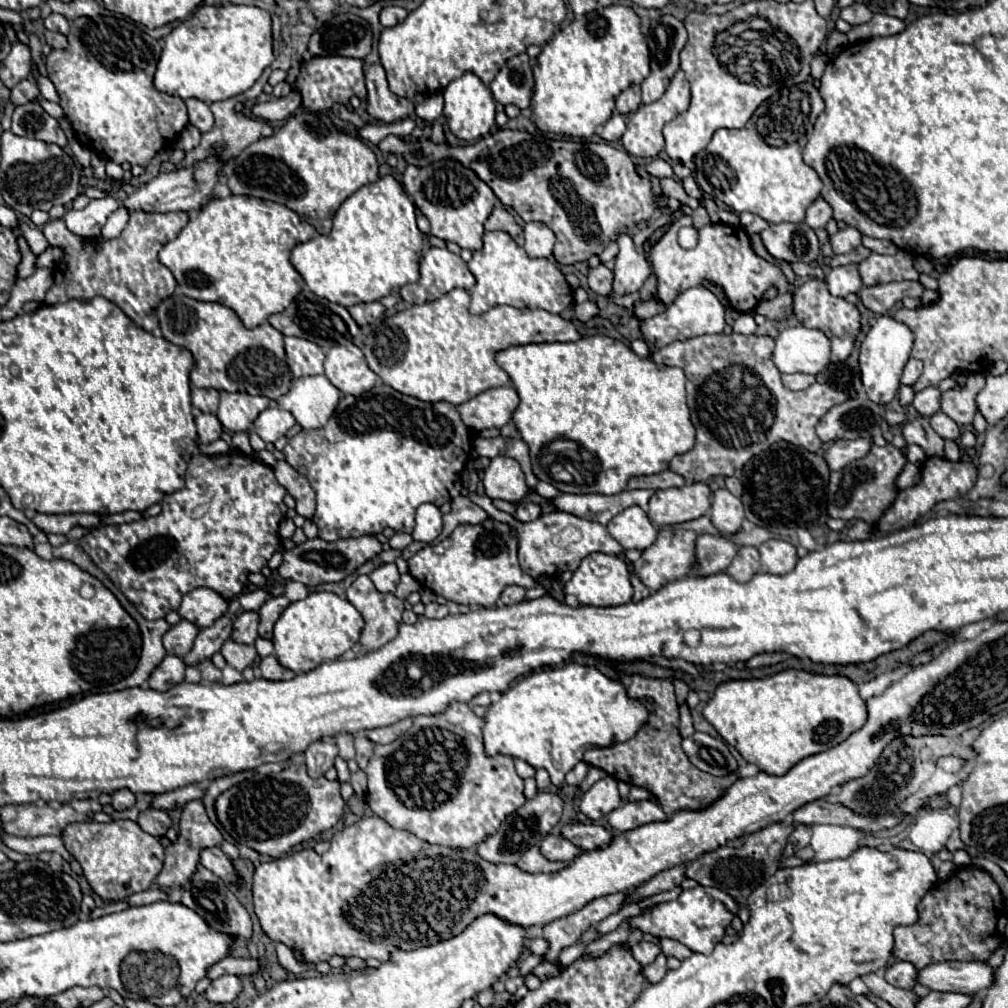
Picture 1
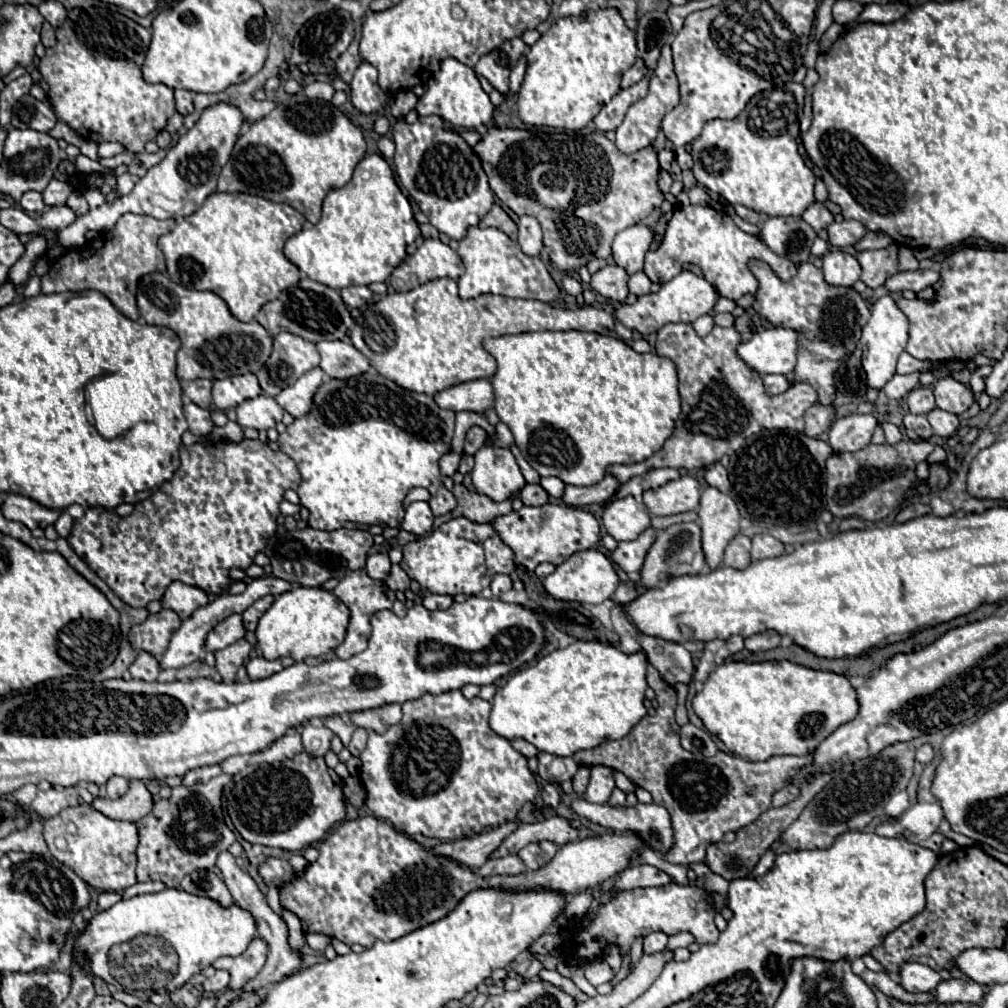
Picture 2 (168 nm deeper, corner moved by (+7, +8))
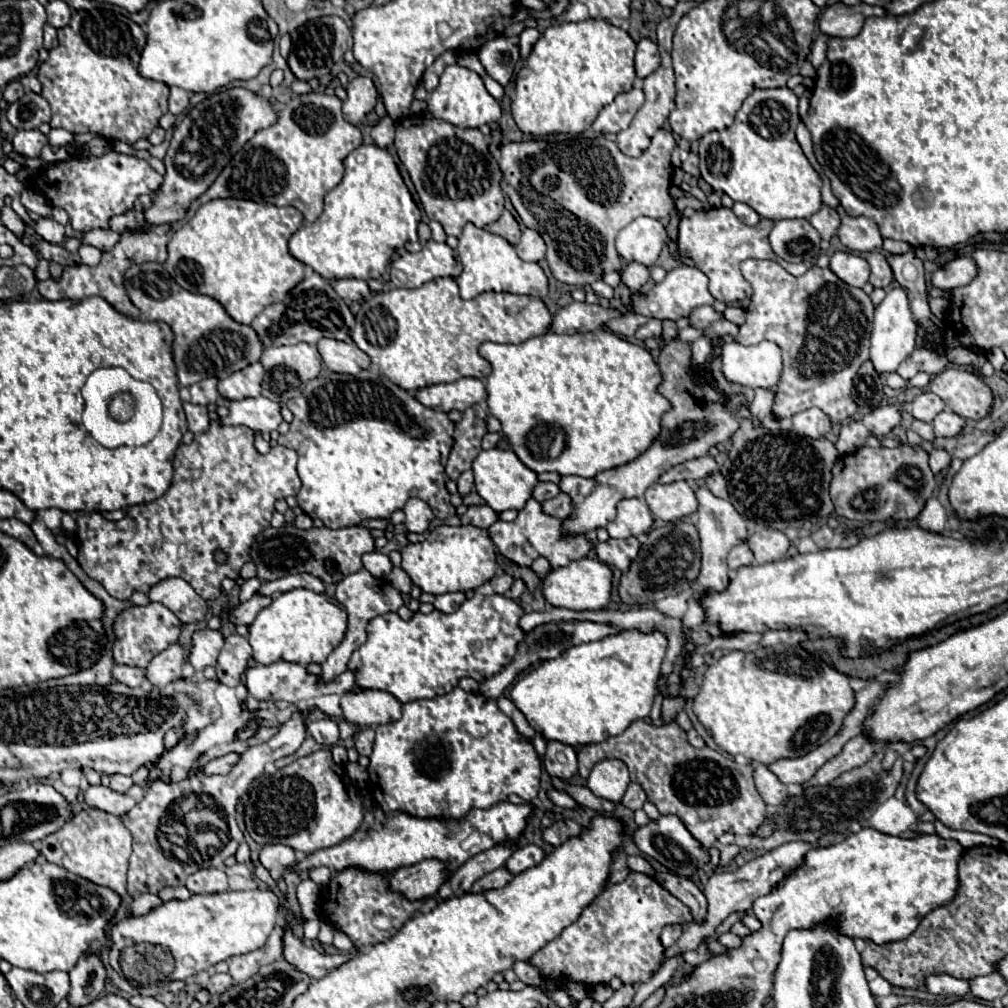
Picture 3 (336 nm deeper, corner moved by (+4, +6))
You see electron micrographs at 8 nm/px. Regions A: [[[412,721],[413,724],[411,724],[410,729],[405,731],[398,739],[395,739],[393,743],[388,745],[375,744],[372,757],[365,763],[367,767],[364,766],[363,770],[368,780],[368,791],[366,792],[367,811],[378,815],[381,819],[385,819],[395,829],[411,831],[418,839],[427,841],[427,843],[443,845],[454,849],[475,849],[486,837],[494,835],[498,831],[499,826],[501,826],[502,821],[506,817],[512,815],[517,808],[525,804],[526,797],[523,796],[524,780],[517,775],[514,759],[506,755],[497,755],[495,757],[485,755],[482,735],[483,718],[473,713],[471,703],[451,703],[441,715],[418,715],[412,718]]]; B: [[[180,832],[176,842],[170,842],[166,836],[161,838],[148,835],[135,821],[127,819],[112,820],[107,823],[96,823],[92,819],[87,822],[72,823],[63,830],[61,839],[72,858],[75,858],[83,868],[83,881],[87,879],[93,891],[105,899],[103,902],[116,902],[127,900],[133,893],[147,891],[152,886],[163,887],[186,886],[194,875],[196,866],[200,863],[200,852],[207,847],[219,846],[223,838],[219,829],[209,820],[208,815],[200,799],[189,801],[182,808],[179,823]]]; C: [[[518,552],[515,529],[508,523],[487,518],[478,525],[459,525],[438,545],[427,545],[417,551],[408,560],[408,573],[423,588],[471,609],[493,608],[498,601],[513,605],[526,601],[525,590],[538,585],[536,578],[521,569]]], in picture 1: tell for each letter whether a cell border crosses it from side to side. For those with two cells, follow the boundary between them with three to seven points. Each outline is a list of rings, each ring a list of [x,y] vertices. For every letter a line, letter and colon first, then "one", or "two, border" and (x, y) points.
A: one
B: two, border (160, 838), (159, 840), (164, 848), (163, 862), (153, 881), (155, 884)
C: two, border (525, 589), (518, 584), (509, 584), (500, 593), (499, 600)

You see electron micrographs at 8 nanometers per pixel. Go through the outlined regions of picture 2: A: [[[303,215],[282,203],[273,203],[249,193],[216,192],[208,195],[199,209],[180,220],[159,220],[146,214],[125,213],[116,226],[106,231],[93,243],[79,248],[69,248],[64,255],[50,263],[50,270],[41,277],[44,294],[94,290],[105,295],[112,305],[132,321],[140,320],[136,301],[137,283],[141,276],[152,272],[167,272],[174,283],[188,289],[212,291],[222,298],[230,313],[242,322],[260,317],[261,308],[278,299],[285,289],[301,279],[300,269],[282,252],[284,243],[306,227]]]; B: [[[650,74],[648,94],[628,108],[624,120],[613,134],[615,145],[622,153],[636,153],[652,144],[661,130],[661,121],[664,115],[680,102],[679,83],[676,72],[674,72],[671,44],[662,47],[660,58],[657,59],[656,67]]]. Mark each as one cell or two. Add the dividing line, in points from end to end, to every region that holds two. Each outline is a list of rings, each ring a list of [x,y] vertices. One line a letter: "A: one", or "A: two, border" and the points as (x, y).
A: two, border (177, 220), (176, 224), (157, 240), (157, 246), (164, 258), (166, 271)
B: one

